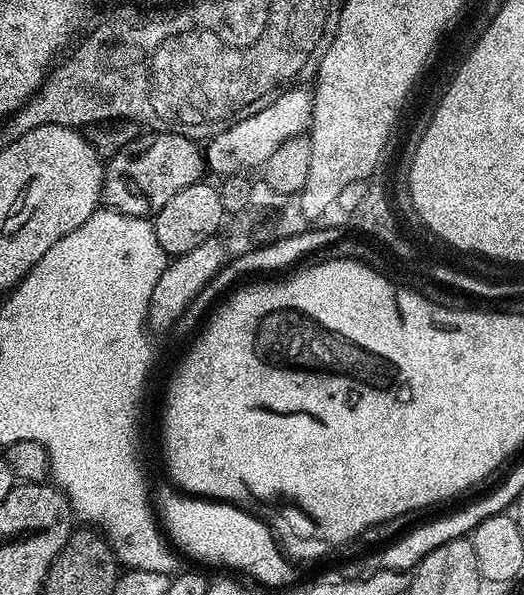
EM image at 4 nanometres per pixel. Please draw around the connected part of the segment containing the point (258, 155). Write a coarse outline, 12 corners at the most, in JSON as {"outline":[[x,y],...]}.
{"outline":[[280,93],[205,145],[220,178],[261,167],[306,134],[313,97]]}

